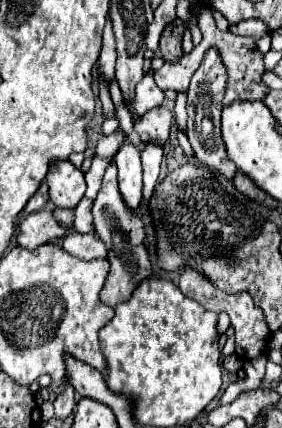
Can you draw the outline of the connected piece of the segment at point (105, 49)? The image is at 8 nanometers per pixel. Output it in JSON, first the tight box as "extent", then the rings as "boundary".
{"extent":[98,19,116,83],"boundary":[[[108,19],[106,27],[104,27],[104,45],[102,45],[102,53],[100,53],[100,59],[98,59],[98,71],[106,77],[108,83],[114,77],[114,63],[116,63],[116,49],[114,49],[112,23]]]}

